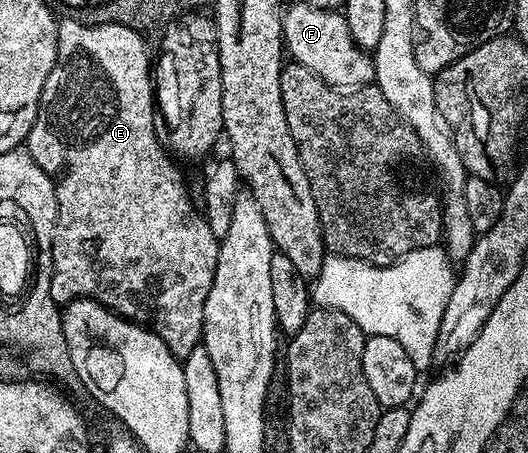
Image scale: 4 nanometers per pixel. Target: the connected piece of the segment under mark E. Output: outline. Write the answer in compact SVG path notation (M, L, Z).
M60 19L57 62L53 70L49 70L49 78L45 78L37 118L29 130L25 147L27 153L37 162L37 166L41 166L41 170L45 170L45 174L55 181L59 219L55 225L55 239L51 245L53 250L51 296L56 304L66 306L72 300L95 300L98 304L103 304L112 312L116 312L124 320L134 320L135 323L156 332L167 343L169 350L175 356L182 358L200 347L203 339L205 298L209 298L209 286L213 286L213 274L217 270L220 237L213 234L206 215L197 207L196 201L195 204L191 201L191 196L183 185L183 176L179 173L178 166L170 160L172 157L164 141L162 144L158 134L155 133L155 96L151 93L151 56L147 53L147 44L143 40L146 40L144 33L135 32L129 26L115 24L89 26L69 19Z

